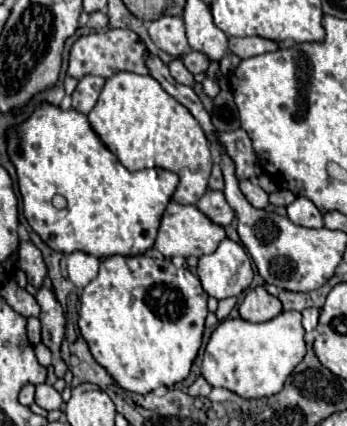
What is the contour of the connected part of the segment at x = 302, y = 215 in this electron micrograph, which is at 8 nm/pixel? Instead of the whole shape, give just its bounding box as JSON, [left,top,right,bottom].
[288,198,324,228]

